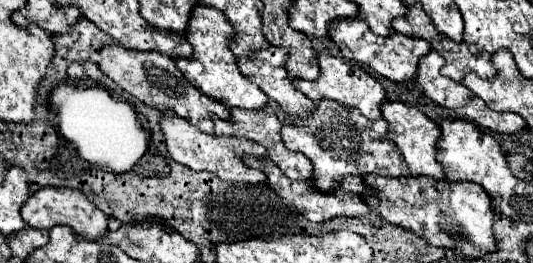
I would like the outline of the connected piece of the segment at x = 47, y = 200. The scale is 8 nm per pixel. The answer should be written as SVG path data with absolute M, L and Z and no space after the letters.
M44 187L44 189L34 191L28 197L28 201L22 205L20 215L28 227L50 229L54 225L68 225L78 235L92 241L96 241L102 233L108 231L108 217L92 201L88 201L88 197L82 191L68 189L68 187Z

